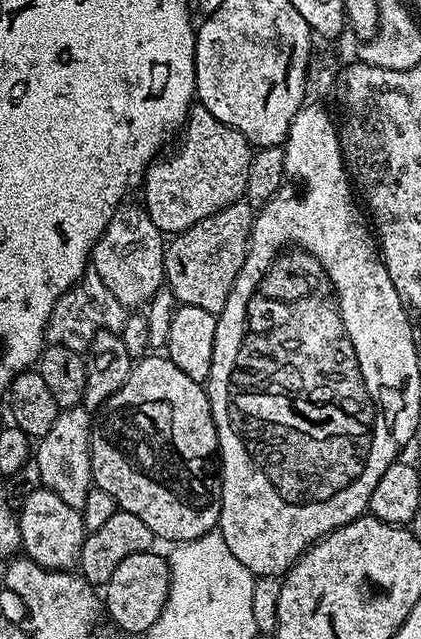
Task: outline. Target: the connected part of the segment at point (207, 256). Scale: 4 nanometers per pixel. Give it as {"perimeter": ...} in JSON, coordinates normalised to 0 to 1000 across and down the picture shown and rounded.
{"perimeter":[[[568,313],[523,326],[523,332],[504,338],[485,338],[485,344],[411,368],[392,380],[390,441],[413,459],[416,474],[485,482],[485,488],[504,488],[511,495],[527,490],[561,444],[561,432],[570,432],[570,419],[580,419],[580,407],[594,393],[606,333],[606,324],[591,316]]]}

